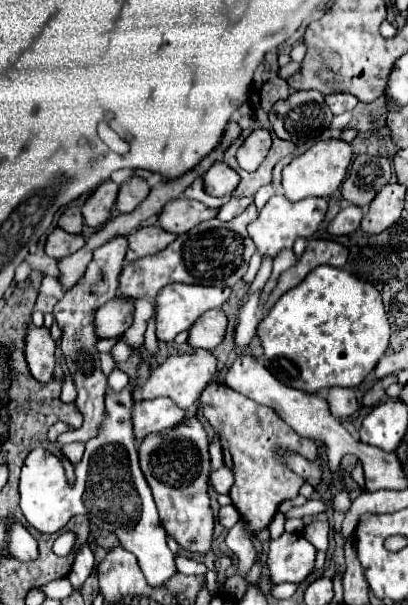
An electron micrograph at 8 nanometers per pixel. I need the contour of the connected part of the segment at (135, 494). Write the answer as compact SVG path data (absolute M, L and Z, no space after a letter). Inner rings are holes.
M143 358L137 376L129 380L129 384L121 392L107 388L105 420L101 422L101 432L87 442L85 454L81 462L75 466L73 484L65 480L63 464L55 454L51 454L45 448L35 448L23 462L19 492L21 492L23 516L39 532L55 534L69 522L69 518L83 512L93 524L101 528L105 522L105 528L115 530L121 546L137 556L147 582L151 586L157 586L167 582L177 572L175 554L167 546L167 532L159 520L151 490L139 468L137 446L135 446L137 442L133 436L133 420L131 420L131 410L135 404L133 390L151 376L151 370L153 364Z

